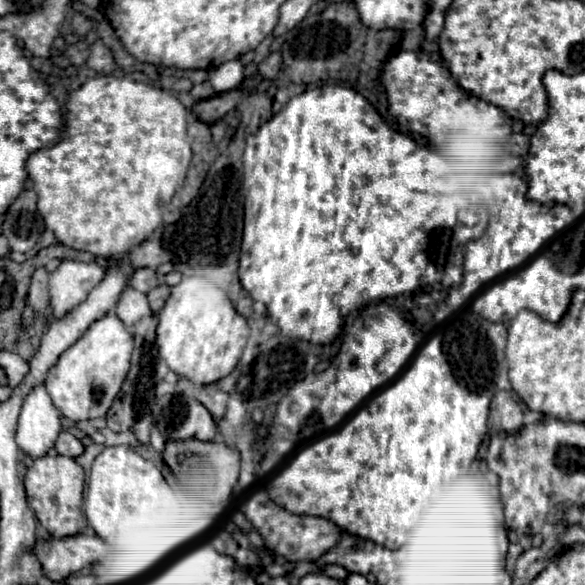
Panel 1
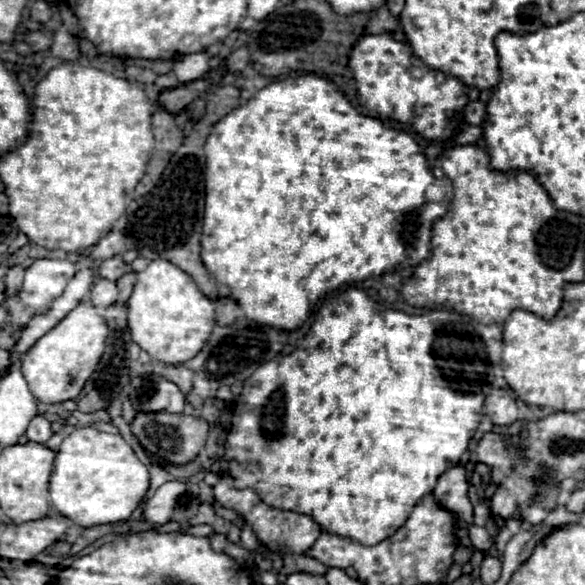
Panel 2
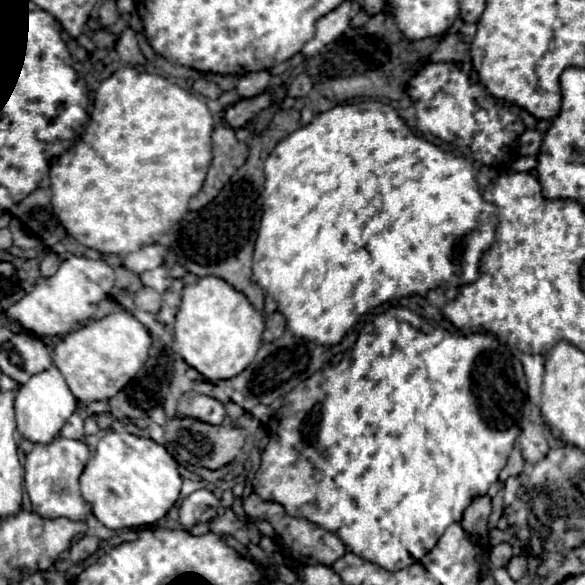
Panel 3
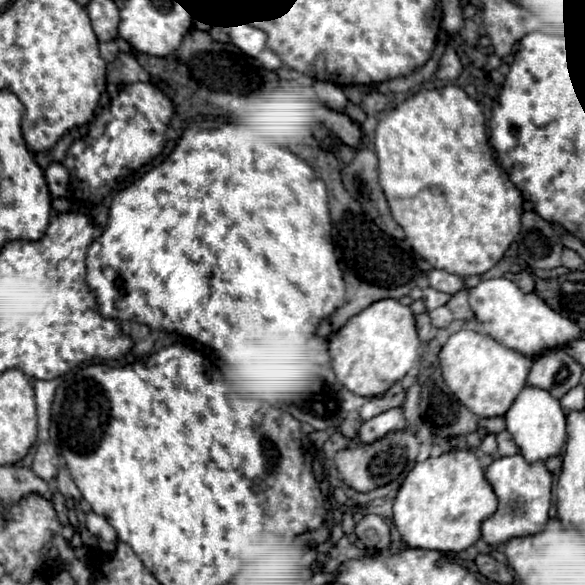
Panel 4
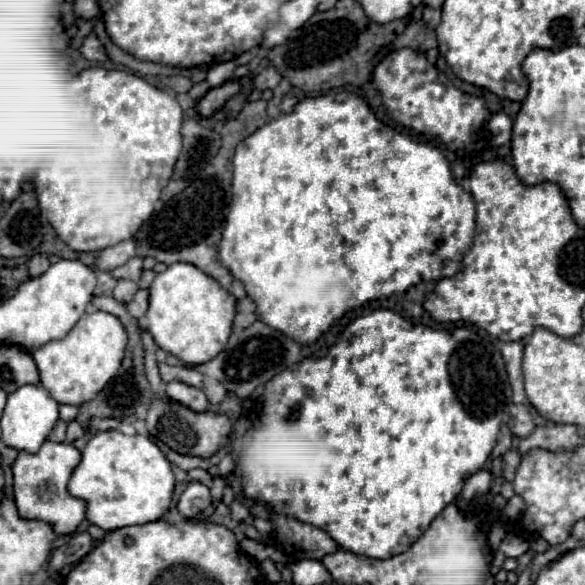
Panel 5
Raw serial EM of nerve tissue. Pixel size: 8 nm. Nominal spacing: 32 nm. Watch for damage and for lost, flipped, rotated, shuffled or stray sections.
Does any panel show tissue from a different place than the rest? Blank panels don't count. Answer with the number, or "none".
none

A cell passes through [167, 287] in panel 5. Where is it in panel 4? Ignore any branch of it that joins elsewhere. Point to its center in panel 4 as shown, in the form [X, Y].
[375, 349]

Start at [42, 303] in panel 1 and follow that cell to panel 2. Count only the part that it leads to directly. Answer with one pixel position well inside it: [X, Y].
[14, 278]

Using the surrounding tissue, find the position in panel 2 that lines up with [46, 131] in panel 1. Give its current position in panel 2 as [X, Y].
[14, 126]

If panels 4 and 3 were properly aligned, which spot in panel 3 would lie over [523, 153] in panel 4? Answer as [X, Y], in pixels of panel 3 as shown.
[50, 128]

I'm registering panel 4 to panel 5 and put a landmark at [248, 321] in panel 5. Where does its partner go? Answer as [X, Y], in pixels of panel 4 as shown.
[316, 357]

